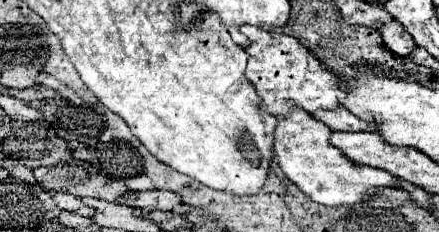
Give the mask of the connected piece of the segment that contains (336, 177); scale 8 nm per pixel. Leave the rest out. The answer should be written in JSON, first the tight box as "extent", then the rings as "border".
{"extent":[275,106,399,206],"border":[[[299,106],[291,108],[289,118],[279,116],[279,148],[275,148],[277,162],[283,174],[311,200],[325,206],[353,206],[363,200],[375,200],[377,194],[371,196],[369,190],[379,190],[383,186],[397,188],[399,178],[379,168],[359,166],[347,160],[347,156],[343,156],[343,152],[339,152],[339,148],[329,142],[329,136],[331,130],[327,124],[315,120]]]}

